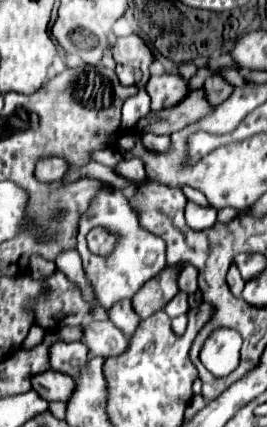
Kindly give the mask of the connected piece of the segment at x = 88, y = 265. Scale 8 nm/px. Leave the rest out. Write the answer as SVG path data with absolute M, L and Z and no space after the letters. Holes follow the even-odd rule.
M104 190L92 200L92 206L80 218L80 234L76 250L80 252L88 280L96 290L96 300L104 308L112 308L116 302L134 296L140 290L140 286L144 286L144 282L154 278L166 266L166 246L162 246L162 240L158 236L140 228L138 216L130 208L130 202L122 190L112 192ZM96 226L104 226L110 232L120 232L120 244L108 258L92 254L86 246L86 234Z

